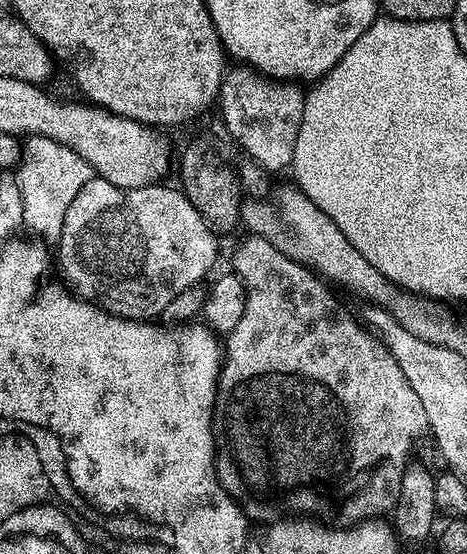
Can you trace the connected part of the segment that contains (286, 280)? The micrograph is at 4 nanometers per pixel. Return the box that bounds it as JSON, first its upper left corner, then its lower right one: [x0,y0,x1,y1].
[213,233,429,529]

